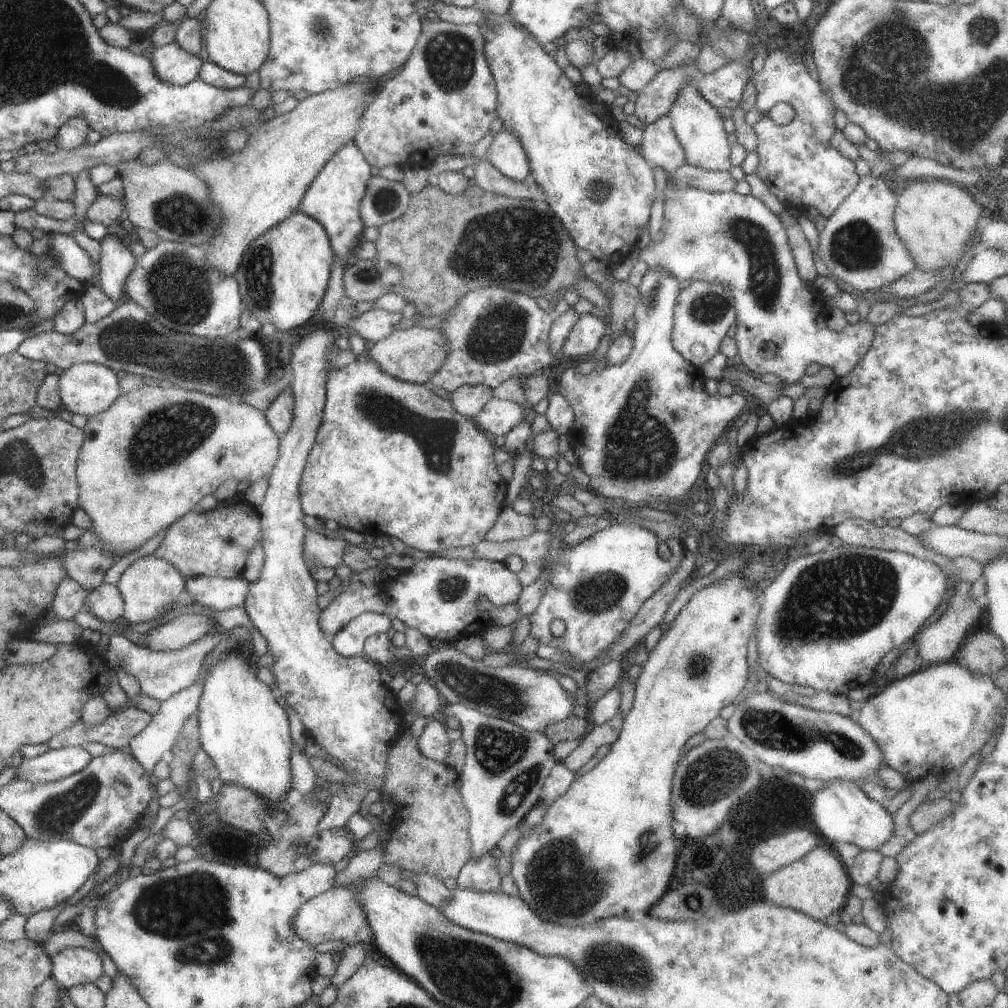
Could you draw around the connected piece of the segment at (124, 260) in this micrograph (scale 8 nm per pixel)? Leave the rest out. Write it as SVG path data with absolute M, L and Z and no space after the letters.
M110 229L99 240L99 286L114 305L123 297L123 282L133 266L130 248Z

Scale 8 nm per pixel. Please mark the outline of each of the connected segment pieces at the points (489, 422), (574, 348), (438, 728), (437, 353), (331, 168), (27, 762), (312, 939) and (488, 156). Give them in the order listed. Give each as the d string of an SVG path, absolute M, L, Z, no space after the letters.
M491 398L472 419L483 432L493 434L493 436L504 435L519 420L524 420L523 408L517 402Z
M582 314L569 330L562 342L561 352L565 358L579 358L585 354L593 354L599 344L606 320L591 314Z
M437 718L429 720L417 738L417 750L427 759L446 764L449 738L445 726Z
M413 326L407 329L395 329L389 336L370 343L366 346L365 356L373 364L379 366L383 374L399 382L411 384L424 384L425 381L435 374L443 366L443 358L447 354L447 342L435 328L423 328Z
M354 142L341 146L311 180L297 206L297 212L313 218L323 226L333 256L345 266L353 260L354 251L361 243L361 234L365 229L359 218L359 204L369 196L372 184L371 166L365 162Z
M81 744L61 749L47 749L39 756L22 758L15 768L15 779L53 782L79 772L91 759L91 755Z
M355 881L343 886L331 886L317 896L304 902L291 918L291 932L307 942L316 945L329 940L340 940L344 944L352 945L357 941L359 928L367 925L367 920L357 898L355 898Z
M503 128L493 136L485 153L477 160L489 162L499 174L511 180L525 180L529 174L525 150L517 138Z

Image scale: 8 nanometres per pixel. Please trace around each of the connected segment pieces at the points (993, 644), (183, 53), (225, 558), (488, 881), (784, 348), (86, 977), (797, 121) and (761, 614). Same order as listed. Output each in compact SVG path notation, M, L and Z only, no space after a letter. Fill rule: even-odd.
M974 629L965 637L953 660L971 672L993 676L1005 667L1004 646L991 632Z
M174 42L151 48L148 59L155 74L171 86L187 84L197 78L203 64L199 54L187 54L187 50L181 50Z
M228 500L204 512L189 509L168 526L151 556L169 562L185 579L201 575L232 579L241 576L247 555L260 540L256 509L247 501Z
M485 852L481 858L470 858L457 873L456 886L475 892L497 892L500 876L497 872L497 852Z
M671 180L666 182L666 186L671 188L671 194L663 200L660 227L665 236L659 242L639 250L639 265L644 269L661 270L663 274L675 278L679 284L693 281L717 282L729 290L735 311L735 334L732 337L737 348L735 363L742 370L757 377L771 372L780 378L781 384L791 384L801 378L808 364L828 366L839 377L849 374L859 364L871 346L875 327L867 320L847 324L839 332L825 326L828 313L826 299L815 290L812 282L799 279L787 243L787 234L778 216L750 194L709 192L691 186L677 186Z
M63 948L51 954L49 960L50 977L65 991L75 984L94 984L102 973L100 958L87 948Z
M789 46L773 47L764 59L763 67L756 73L751 68L745 67L740 61L729 62L713 74L701 76L699 80L694 81L695 92L705 99L705 102L716 108L728 108L730 111L735 108L738 100L738 90L746 83L754 86L756 91L755 103L753 108L760 110L761 118L751 128L756 134L756 145L754 151L758 157L758 163L754 170L759 176L767 190L775 195L775 198L784 205L792 208L805 210L815 208L821 217L827 218L832 210L835 210L843 198L857 186L859 175L855 172L855 163L840 154L835 148L832 148L829 140L835 133L833 116L835 108L827 94L823 92L817 80L813 80L803 64L803 58L798 52L789 48ZM775 104L787 104L795 112L792 120L787 124L776 124L769 117L767 111Z
M830 544L814 554L792 557L788 564L779 572L772 572L773 580L769 586L765 586L762 591L758 591L759 610L756 616L754 626L754 636L756 640L757 665L763 672L766 672L772 678L777 678L781 682L789 685L798 684L799 686L809 686L816 691L825 691L833 694L847 695L853 688L861 688L870 682L873 677L875 666L886 652L892 648L902 649L906 644L912 641L916 632L931 618L934 610L941 604L941 600L947 594L947 586L950 579L943 574L938 564L921 560L916 556L897 551L886 551L881 549L872 549L867 547L858 547L855 545L831 546Z

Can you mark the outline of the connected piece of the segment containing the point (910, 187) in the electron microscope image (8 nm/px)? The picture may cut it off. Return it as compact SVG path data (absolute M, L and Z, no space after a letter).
M906 180L895 197L893 226L917 270L943 270L962 257L967 246L979 240L982 207L960 187L946 180Z

